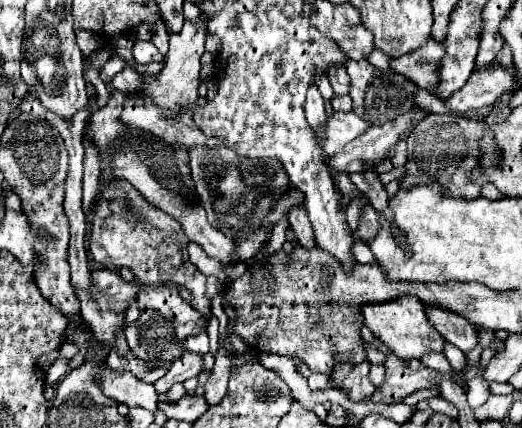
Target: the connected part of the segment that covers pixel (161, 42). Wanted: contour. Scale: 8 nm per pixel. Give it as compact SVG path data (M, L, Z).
M156 22L154 24L154 38L152 38L152 42L160 50L160 54L168 52L168 32L166 32L164 22Z

